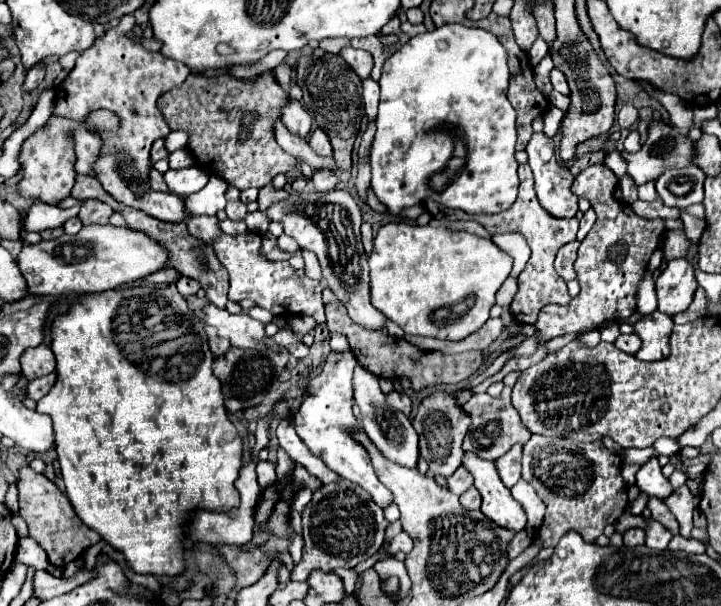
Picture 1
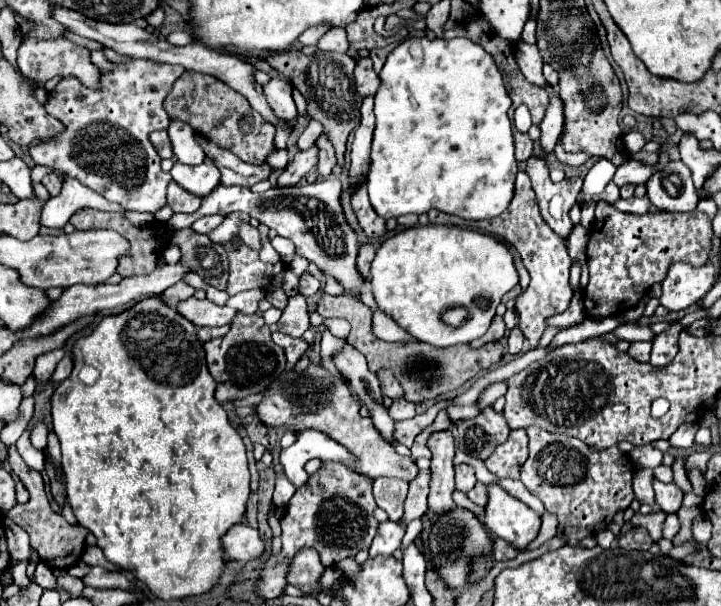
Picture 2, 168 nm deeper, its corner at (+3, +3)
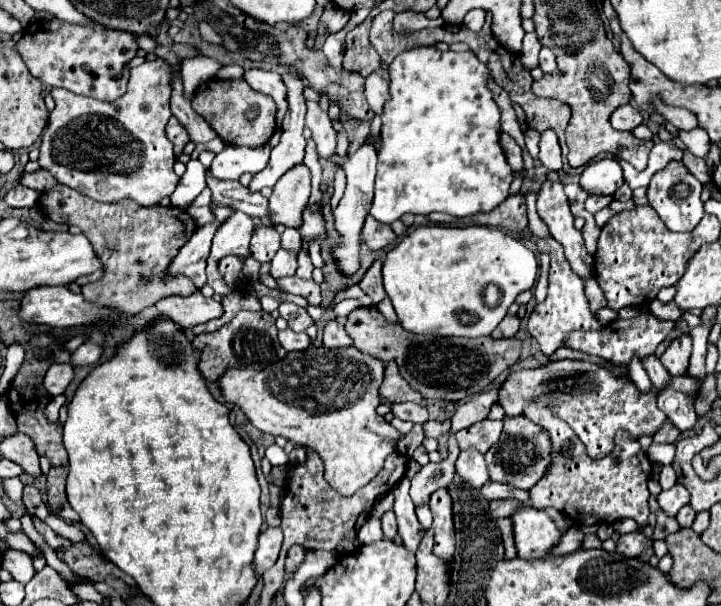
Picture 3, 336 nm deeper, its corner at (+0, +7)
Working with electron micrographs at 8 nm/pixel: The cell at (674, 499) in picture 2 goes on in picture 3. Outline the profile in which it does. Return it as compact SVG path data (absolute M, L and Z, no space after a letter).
M676 483L672 489L662 491L662 493L658 495L658 505L660 505L660 509L662 509L666 515L670 515L670 517L676 517L678 511L680 511L686 503L688 503L688 491L686 491L686 487L680 485L680 483Z

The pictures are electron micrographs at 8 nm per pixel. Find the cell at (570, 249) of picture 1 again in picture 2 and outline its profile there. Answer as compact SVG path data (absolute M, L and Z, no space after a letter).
M575 225L569 239L567 239L567 247L569 247L569 257L571 261L577 261L581 267L581 287L587 285L587 261L585 261L585 247L587 247L587 229L583 229L581 225Z

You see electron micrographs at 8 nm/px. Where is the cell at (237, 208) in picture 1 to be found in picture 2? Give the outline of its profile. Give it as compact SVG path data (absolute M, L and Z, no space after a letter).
M241 223L239 225L239 237L255 251L259 251L259 231L255 227L251 227L249 223Z

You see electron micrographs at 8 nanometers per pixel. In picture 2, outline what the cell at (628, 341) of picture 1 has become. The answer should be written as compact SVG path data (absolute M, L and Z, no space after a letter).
M633 341L629 345L629 355L637 361L647 363L649 361L649 351L651 351L651 343L649 341Z

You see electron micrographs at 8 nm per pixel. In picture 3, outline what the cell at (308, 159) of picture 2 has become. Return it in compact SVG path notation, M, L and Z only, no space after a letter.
M296 165L274 185L274 193L268 199L270 225L284 225L298 229L302 223L302 211L310 197L310 171L308 167Z

